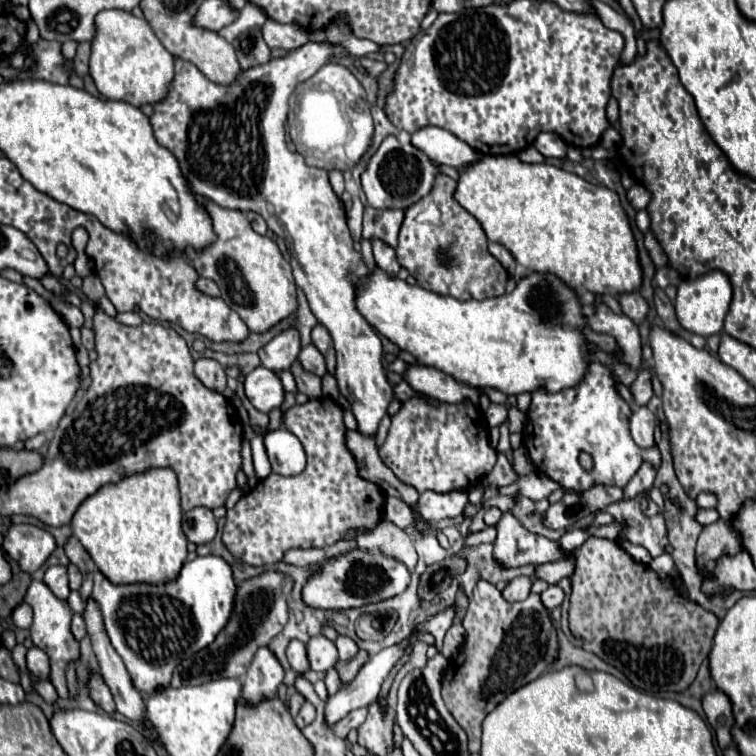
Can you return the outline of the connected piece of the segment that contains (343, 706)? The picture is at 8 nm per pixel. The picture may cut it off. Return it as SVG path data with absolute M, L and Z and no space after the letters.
M405 643L387 647L377 655L369 657L369 661L359 669L357 677L347 687L341 687L333 697L327 699L327 707L325 707L327 723L333 725L333 721L339 721L349 711L371 705L377 699L385 677L399 661L403 649L405 649Z

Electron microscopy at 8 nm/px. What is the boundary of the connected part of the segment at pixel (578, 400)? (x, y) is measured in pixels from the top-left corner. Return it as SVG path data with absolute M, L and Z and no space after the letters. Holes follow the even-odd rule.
M589 361L583 379L575 387L559 393L549 393L543 387L535 389L527 411L523 445L535 471L561 483L567 491L589 489L593 483L625 487L643 463L649 463L655 469L661 465L659 449L647 451L635 445L629 433L629 417L631 407L617 391L613 369L599 361ZM581 451L589 453L595 461L591 473L579 465Z

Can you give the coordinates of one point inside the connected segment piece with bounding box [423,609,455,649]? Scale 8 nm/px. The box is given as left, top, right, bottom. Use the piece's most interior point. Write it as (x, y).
(437, 626)

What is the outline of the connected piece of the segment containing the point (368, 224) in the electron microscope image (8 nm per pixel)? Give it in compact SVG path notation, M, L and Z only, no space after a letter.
M365 207L363 237L365 239L377 237L377 239L383 239L387 245L395 247L403 219L405 219L403 209L379 211L379 209L373 209L373 207Z

